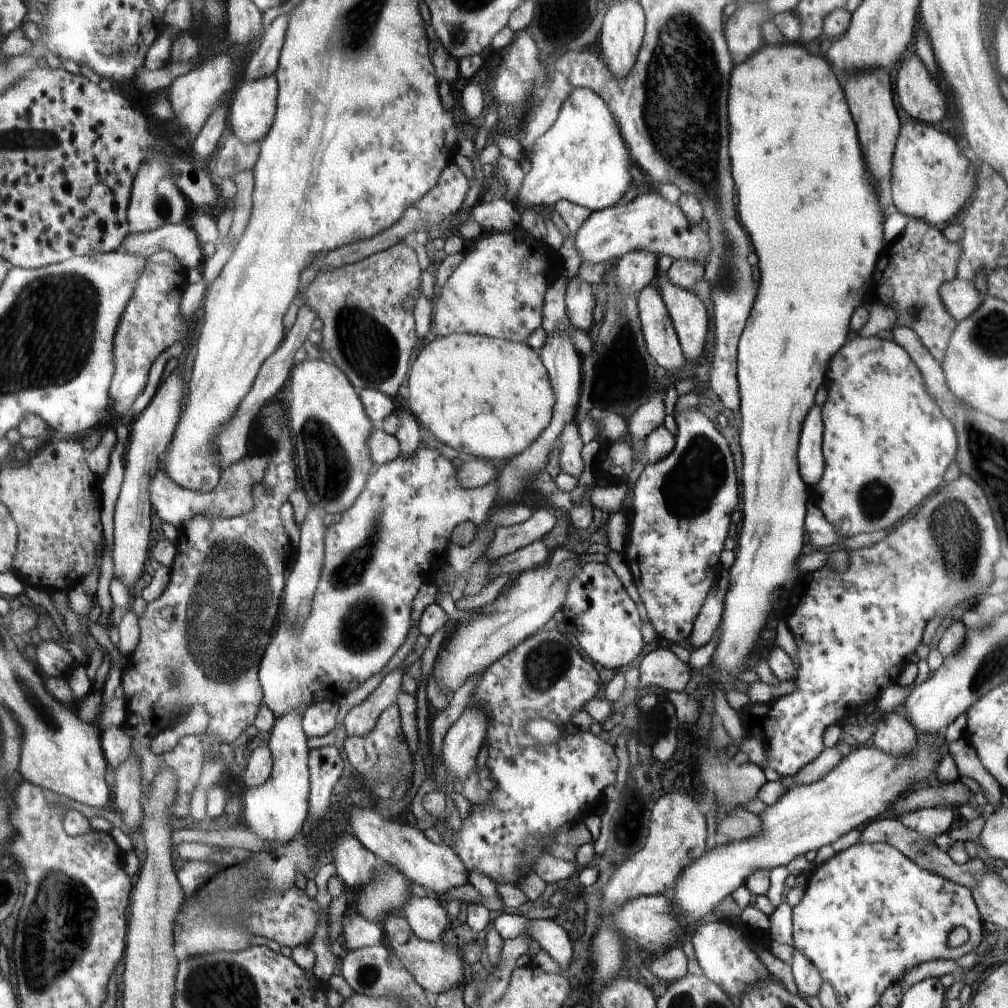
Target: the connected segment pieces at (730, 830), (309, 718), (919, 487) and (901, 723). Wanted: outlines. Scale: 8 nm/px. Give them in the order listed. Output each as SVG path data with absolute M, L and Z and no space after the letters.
M735 808L726 818L716 821L716 832L719 840L742 842L762 832L762 820L748 810Z
M326 700L311 705L302 715L302 728L307 738L325 736L334 730L337 723L338 703Z
M855 334L852 342L836 353L827 383L828 395L823 404L826 472L820 486L808 487L808 496L820 507L824 518L846 538L890 528L914 506L918 507L922 498L940 490L948 466L956 463L955 423L932 398L911 355L895 341Z
M892 710L888 714L884 713L876 723L872 736L873 746L897 758L910 757L917 750L918 733L904 714Z

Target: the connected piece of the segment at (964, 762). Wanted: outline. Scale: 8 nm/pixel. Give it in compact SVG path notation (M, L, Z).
M961 738L948 745L956 767L960 768L960 775L977 781L984 793L1001 794L998 782L982 766L980 758L976 755L976 750L967 738Z

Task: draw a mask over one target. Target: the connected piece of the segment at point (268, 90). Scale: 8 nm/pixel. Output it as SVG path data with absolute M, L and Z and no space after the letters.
M274 75L238 85L231 106L230 130L244 144L262 142L278 112L278 80Z

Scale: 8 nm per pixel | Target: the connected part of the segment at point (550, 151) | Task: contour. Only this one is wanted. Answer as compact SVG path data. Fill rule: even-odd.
M590 88L571 93L559 110L558 120L527 155L531 168L513 201L520 210L568 200L594 212L611 207L626 194L632 184L629 148L620 138L621 130L610 109L604 98Z

